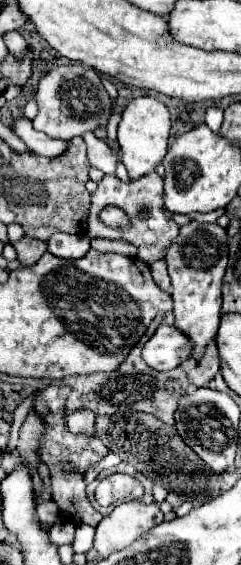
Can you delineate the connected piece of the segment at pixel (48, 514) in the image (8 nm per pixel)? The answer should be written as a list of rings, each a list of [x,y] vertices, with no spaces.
[[[52,500],[37,505],[37,516],[39,520],[50,525],[61,521],[63,518],[57,504]]]

